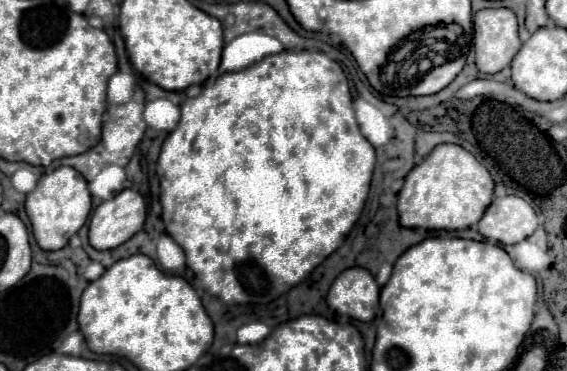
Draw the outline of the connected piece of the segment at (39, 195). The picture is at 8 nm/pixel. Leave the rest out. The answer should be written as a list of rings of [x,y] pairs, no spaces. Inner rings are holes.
[[[57,167],[55,171],[45,173],[37,187],[27,195],[25,211],[37,245],[45,251],[57,251],[65,247],[67,241],[85,225],[91,213],[91,193],[87,189],[87,181],[73,167]]]

